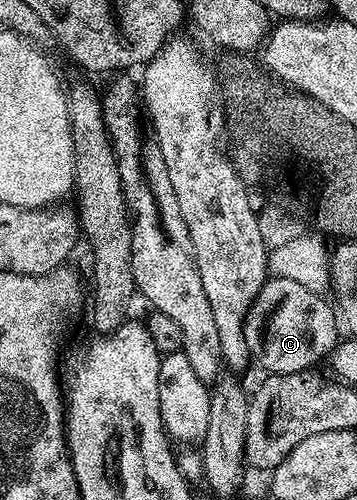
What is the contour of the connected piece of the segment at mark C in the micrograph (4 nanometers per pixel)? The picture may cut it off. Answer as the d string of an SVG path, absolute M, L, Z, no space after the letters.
M268 276L264 281L259 294L253 299L251 308L247 311L247 318L243 320L243 330L247 346L251 352L251 361L259 364L264 374L272 373L302 373L310 370L311 365L318 357L323 358L330 354L337 344L335 337L335 321L337 325L337 313L326 301L326 296L309 291L309 287L301 287L294 279Z

